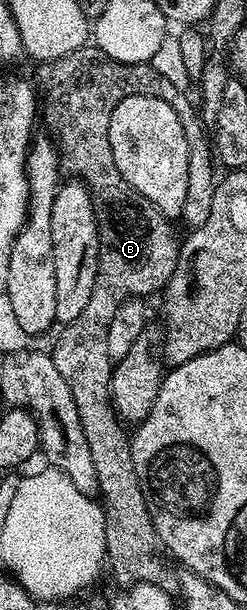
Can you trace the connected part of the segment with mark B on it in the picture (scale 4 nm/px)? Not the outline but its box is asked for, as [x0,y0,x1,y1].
[39,45,218,593]

